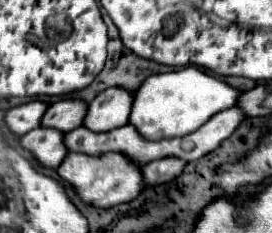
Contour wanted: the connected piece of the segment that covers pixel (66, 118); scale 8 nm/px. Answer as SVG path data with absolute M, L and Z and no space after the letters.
M61 99L47 109L47 113L41 119L41 125L69 133L73 131L73 127L79 127L83 123L85 115L87 103L81 103L81 99Z

